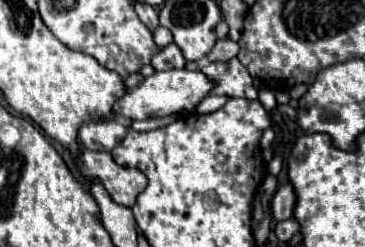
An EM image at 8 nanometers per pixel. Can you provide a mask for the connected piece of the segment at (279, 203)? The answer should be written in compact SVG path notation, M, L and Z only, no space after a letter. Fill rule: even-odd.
M284 184L276 190L272 198L272 214L276 220L288 220L294 214L294 204L296 204L296 192L292 184Z

